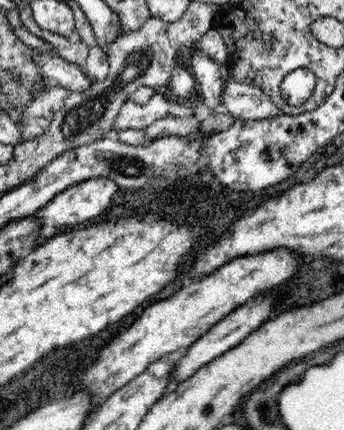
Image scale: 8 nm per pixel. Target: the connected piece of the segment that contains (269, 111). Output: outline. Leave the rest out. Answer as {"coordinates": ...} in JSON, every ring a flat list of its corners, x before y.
{"coordinates":[[225,59,228,75,221,93,221,108,237,119,267,119,271,115,281,115,281,110,273,104,268,95,255,85,241,83,232,74,229,59]]}

